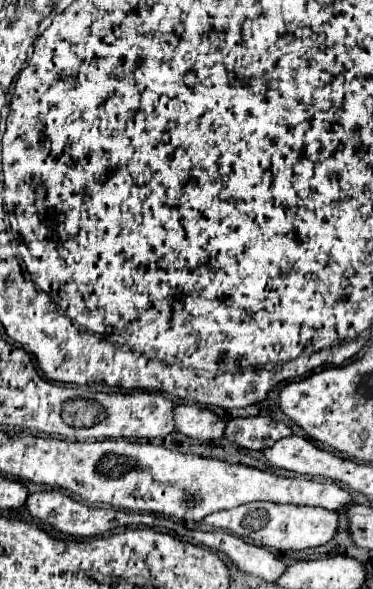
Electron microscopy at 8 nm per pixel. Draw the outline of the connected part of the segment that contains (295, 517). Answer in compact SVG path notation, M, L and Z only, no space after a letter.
M254 501L240 505L228 511L216 511L204 519L206 525L216 529L224 529L232 535L246 537L256 545L274 547L278 551L302 551L308 547L318 547L328 543L338 527L336 511L328 511L322 507L304 507L304 505L282 505L282 503L266 503Z

